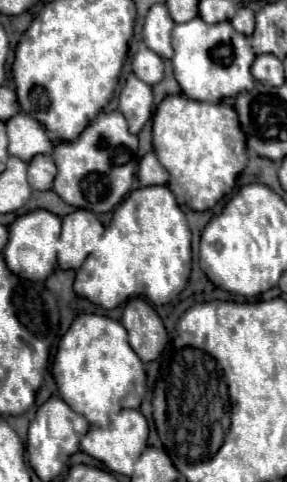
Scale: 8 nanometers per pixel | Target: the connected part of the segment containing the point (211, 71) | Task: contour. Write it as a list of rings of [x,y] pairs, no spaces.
[[[194,17],[188,23],[180,23],[172,31],[172,47],[176,81],[182,87],[182,93],[190,99],[218,103],[220,99],[236,97],[254,85],[250,65],[256,55],[250,49],[250,37],[238,33],[230,21],[208,25],[200,17]]]

